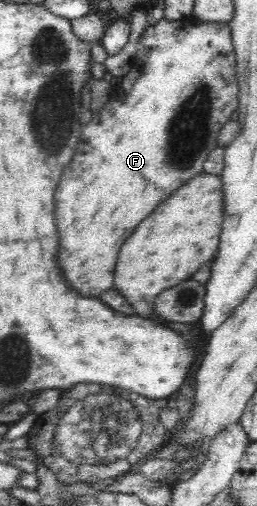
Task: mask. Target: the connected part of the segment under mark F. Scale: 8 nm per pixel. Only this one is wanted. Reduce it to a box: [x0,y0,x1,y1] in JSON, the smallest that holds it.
[55,16,238,297]

